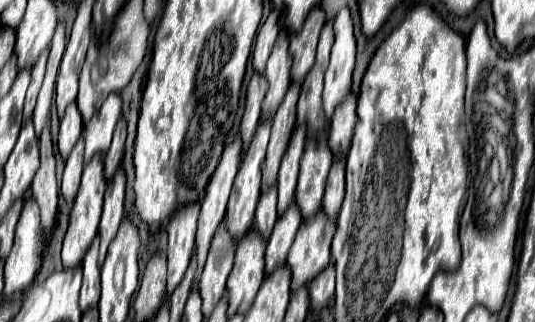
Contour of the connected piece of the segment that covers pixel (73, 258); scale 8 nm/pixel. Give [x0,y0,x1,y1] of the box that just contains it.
[61,154,105,268]

